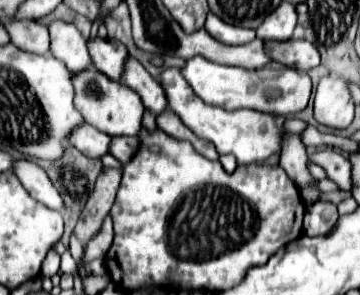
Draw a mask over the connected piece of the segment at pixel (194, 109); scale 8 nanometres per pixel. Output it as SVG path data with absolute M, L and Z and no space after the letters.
M165 68L159 76L159 82L165 90L167 96L167 106L181 118L181 122L193 130L193 134L201 140L209 140L215 144L219 154L233 154L239 162L243 164L253 164L267 160L271 154L281 152L281 134L283 128L275 124L273 114L263 114L257 110L235 110L227 112L219 106L209 106L197 98L189 86L189 82L183 78L181 68Z

